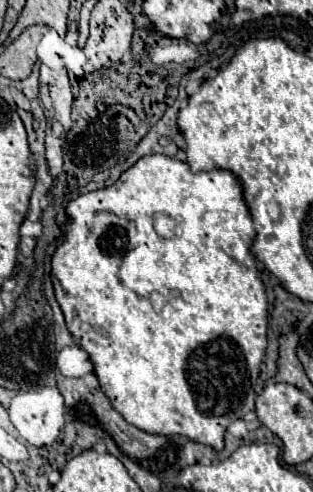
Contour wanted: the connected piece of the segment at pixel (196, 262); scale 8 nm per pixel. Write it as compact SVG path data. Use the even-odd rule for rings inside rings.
M149 155L149 157L141 157L133 167L129 167L113 185L105 187L105 189L95 189L95 191L89 191L85 195L79 195L77 199L73 199L69 205L67 205L67 231L65 231L65 241L57 247L55 255L53 255L53 269L51 269L51 281L53 281L53 291L55 291L55 299L65 315L65 325L71 333L71 337L75 339L75 343L89 355L93 367L95 367L95 375L99 379L99 385L103 389L103 393L107 395L107 399L111 401L113 409L131 425L143 429L145 433L153 433L153 435L181 435L181 437L187 437L195 443L201 443L201 445L207 445L215 451L221 451L223 449L223 435L227 431L227 427L235 421L235 419L243 419L249 411L253 411L255 407L255 383L257 383L257 377L259 377L259 365L263 361L263 355L265 355L265 347L267 347L267 295L265 295L265 289L263 289L263 283L259 279L259 273L257 273L257 263L249 251L251 247L251 241L255 237L255 229L253 229L253 221L251 221L251 215L243 203L243 195L241 195L241 185L239 181L235 179L233 173L229 171L221 171L221 169L213 169L213 171L201 171L201 173L193 173L189 169L187 163L183 161L177 161L177 159L171 159L171 157L165 157L165 155ZM153 297L159 297L163 303L161 307L155 307L153 303Z

